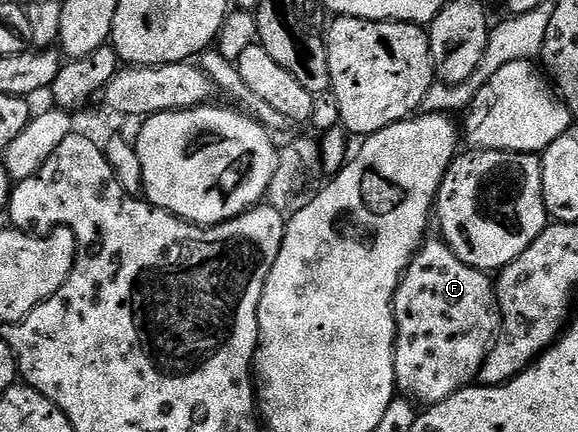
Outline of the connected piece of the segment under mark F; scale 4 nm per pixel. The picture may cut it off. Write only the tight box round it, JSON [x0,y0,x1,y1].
[394,238,500,406]

